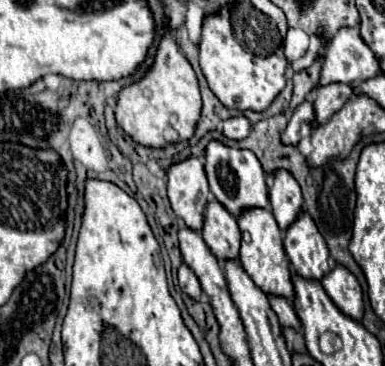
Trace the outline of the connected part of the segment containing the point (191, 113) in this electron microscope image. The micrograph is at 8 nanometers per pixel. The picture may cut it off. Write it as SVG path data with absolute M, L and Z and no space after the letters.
M166 27L160 45L156 49L156 59L152 67L146 71L146 75L140 81L124 87L118 93L118 101L114 109L116 121L136 143L146 147L164 147L166 127L174 127L180 139L190 139L194 135L200 109L202 109L202 101L200 101L196 73L188 63L186 55L182 53L174 33Z

